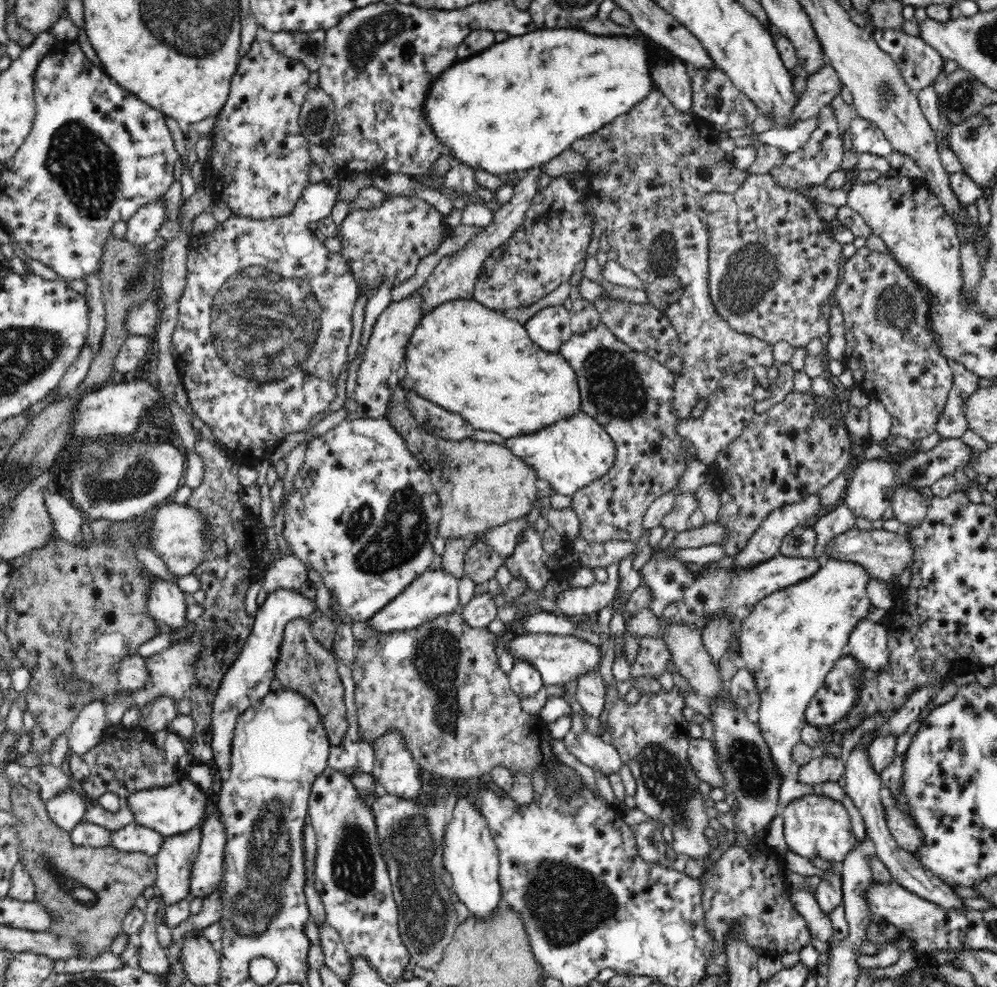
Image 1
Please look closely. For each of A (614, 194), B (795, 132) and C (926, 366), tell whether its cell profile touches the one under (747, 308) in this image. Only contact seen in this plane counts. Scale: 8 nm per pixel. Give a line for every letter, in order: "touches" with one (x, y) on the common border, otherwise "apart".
A: touches (708, 258)
B: apart
C: touches (838, 281)

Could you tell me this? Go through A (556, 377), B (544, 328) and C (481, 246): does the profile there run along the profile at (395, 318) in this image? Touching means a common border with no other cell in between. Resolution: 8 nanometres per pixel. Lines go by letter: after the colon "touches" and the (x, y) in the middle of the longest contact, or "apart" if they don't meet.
A: touches (404, 350)
B: apart
C: touches (421, 301)

